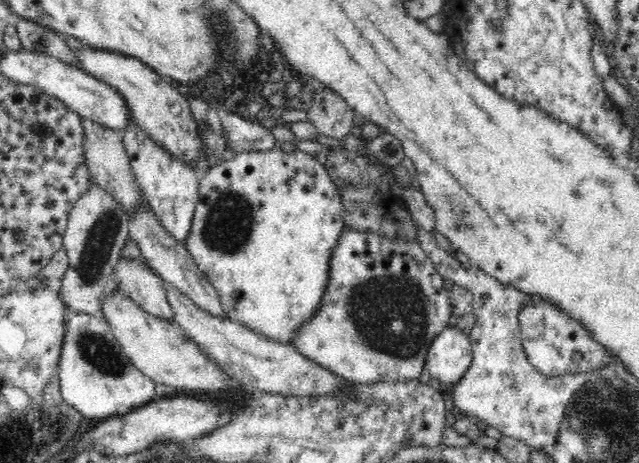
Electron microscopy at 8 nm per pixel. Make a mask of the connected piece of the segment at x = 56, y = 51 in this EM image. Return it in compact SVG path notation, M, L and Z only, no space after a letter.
M21 18L16 23L16 30L23 49L38 54L45 54L66 62L68 65L76 66L77 57L75 57L75 52L67 45L66 39L61 34L57 34L57 32L49 29L49 27Z

